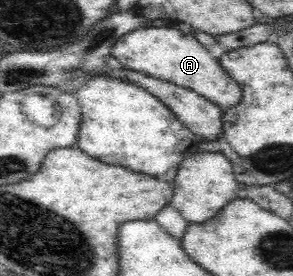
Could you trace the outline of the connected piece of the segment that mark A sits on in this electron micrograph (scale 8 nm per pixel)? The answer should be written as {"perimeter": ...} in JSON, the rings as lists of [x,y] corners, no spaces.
{"perimeter":[[[145,25],[121,35],[111,44],[111,56],[129,68],[157,79],[163,79],[194,91],[209,101],[216,103],[222,110],[233,107],[241,101],[241,88],[218,62],[216,52],[209,52],[197,38],[183,34],[172,27]]]}

